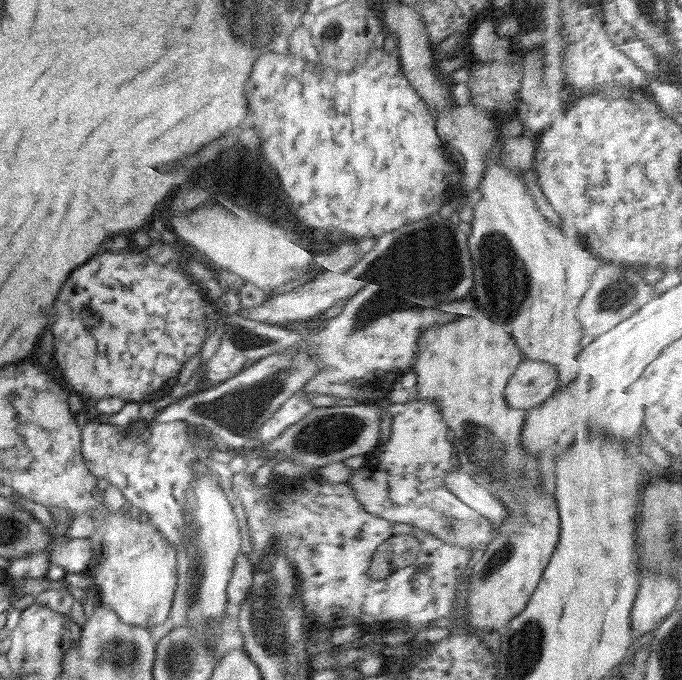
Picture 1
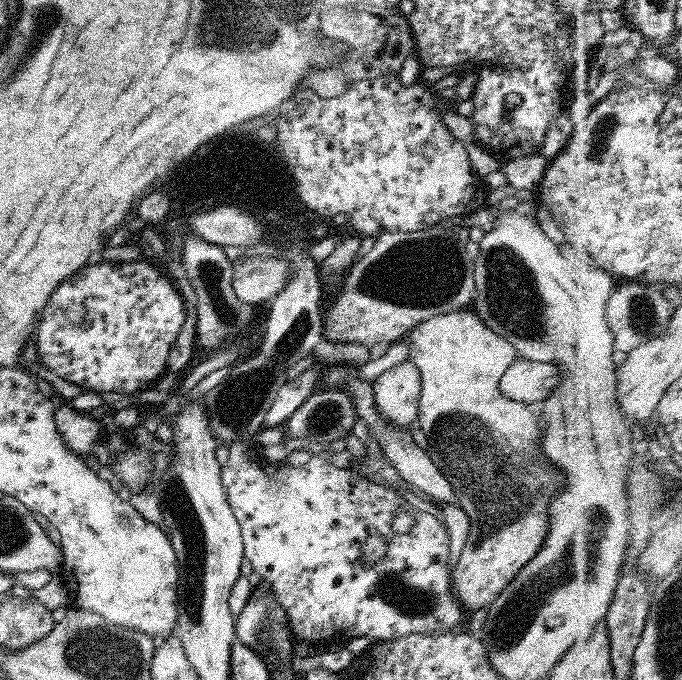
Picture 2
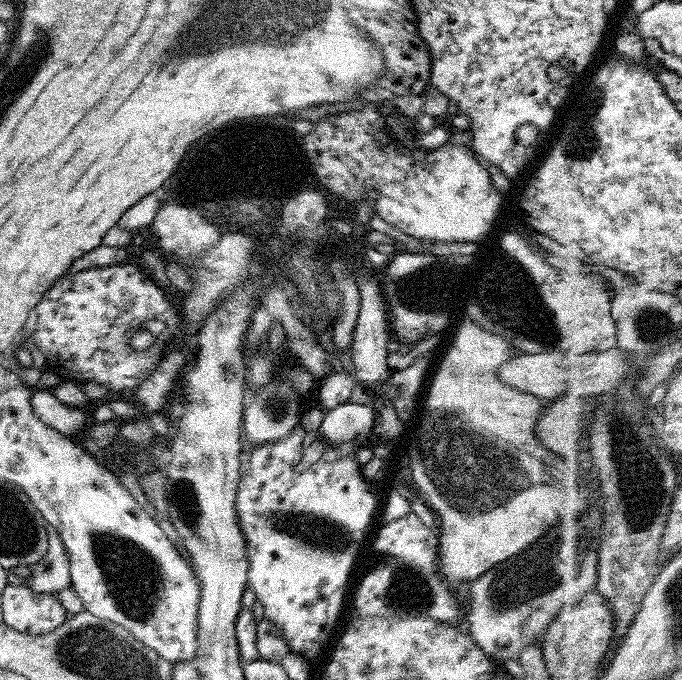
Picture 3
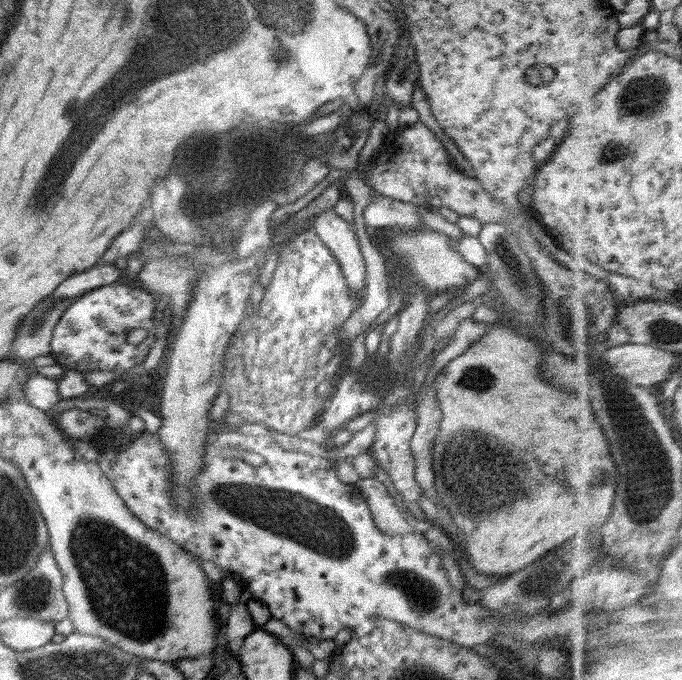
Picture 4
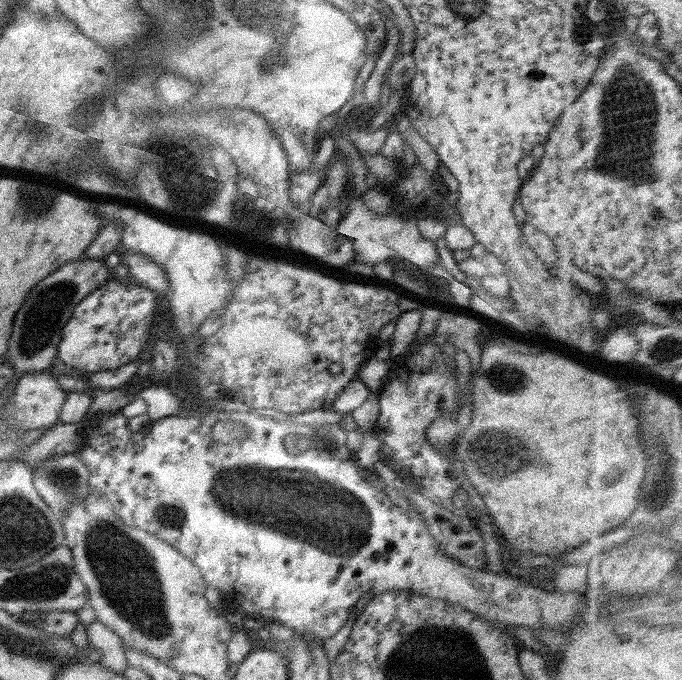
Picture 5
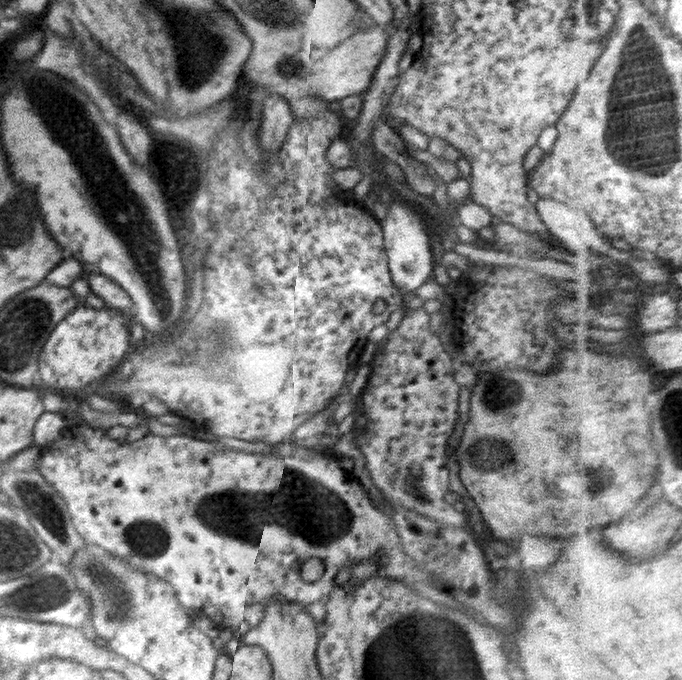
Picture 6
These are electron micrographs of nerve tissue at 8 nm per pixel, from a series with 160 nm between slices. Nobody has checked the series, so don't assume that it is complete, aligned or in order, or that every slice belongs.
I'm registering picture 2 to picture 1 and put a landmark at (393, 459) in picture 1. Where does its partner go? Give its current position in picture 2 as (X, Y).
(371, 445)

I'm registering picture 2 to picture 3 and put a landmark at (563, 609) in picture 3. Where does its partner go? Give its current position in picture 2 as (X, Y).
(576, 613)

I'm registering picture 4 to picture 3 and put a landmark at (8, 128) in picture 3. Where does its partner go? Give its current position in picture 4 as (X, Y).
(9, 125)

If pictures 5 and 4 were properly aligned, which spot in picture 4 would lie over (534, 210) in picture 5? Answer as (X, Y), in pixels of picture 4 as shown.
(547, 198)

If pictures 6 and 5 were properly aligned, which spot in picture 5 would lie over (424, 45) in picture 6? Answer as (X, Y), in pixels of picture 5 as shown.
(410, 59)

